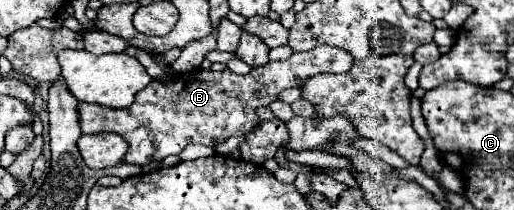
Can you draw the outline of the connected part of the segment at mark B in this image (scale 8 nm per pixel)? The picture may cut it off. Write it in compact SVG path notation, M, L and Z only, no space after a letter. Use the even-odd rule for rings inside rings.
M319 45L305 53L293 53L285 61L271 61L263 67L251 69L247 75L235 75L235 73L229 73L227 69L221 73L211 69L197 69L185 75L173 75L171 81L151 81L145 89L141 89L141 93L137 93L135 103L127 109L109 109L109 107L93 105L93 103L79 103L79 125L81 125L81 133L113 131L121 135L129 143L129 153L125 153L123 161L133 165L147 165L153 161L161 161L167 155L179 155L189 143L215 147L227 141L231 135L249 133L259 123L255 109L267 107L269 103L273 103L283 89L301 87L307 77L313 77L319 73L345 73L351 69L351 65L353 65L353 59L347 51L329 47L329 45Z

